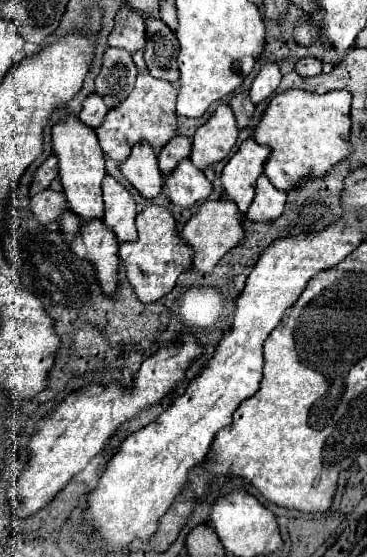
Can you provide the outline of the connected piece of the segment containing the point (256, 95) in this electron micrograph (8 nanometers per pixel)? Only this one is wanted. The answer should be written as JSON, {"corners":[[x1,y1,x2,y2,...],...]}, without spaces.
{"corners":[[273,63,263,65,261,71,259,71,259,75,255,77,255,81,251,85,251,91,249,91,251,101,255,105,263,103,265,99,269,99,277,91,279,83,281,83,281,71,279,71,279,67,273,65]]}

